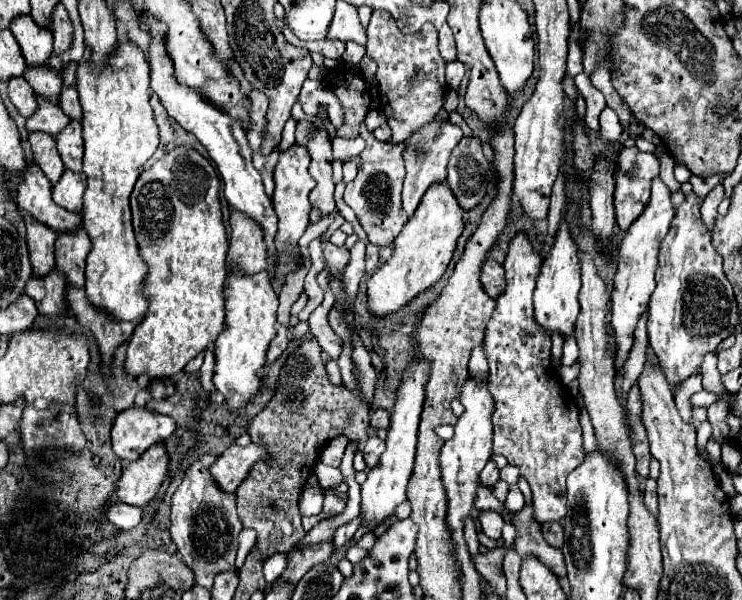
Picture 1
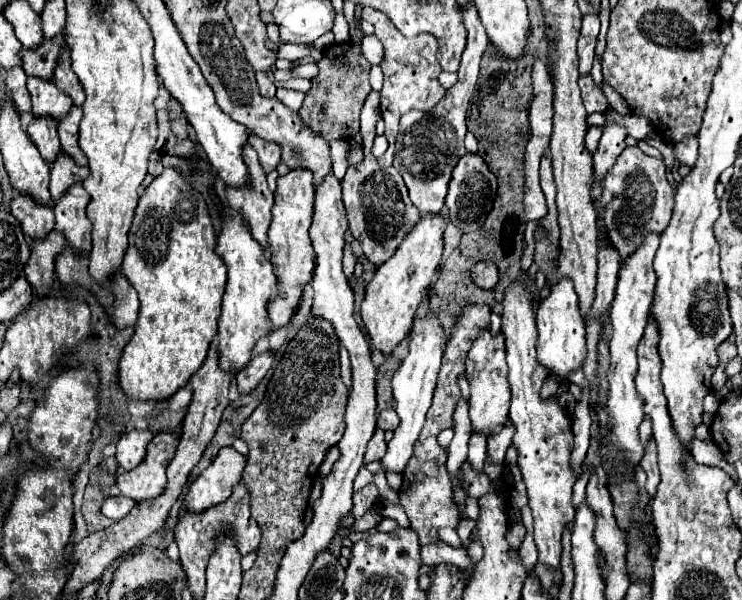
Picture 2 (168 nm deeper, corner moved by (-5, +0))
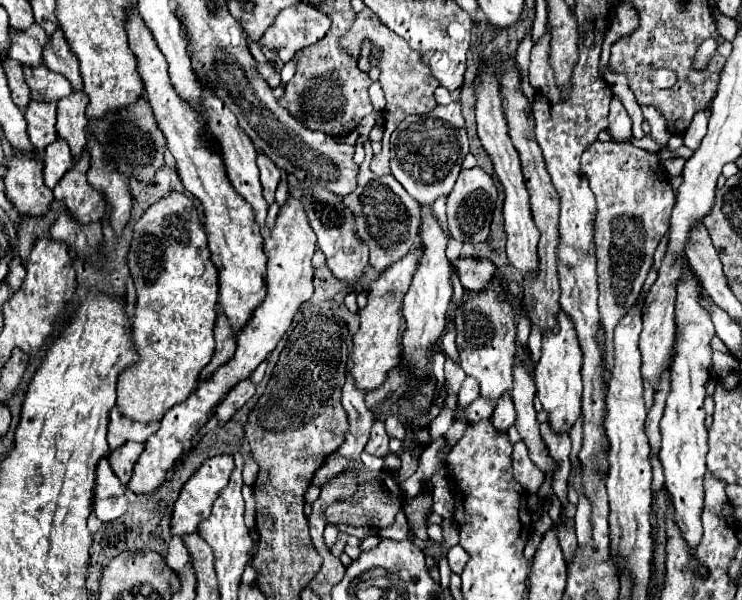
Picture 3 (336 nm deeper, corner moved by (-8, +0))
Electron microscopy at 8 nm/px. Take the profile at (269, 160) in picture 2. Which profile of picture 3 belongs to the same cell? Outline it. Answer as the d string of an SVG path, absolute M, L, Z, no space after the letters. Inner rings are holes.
M258 155L258 169L260 169L260 183L262 183L262 195L268 205L274 203L274 193L278 187L278 181L282 177L280 169L268 159L266 155Z

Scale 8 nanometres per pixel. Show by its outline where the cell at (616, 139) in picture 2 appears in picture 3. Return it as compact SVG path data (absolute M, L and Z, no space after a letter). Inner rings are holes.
M618 97L612 99L610 103L610 127L608 127L608 133L614 137L614 141L630 141L632 137L632 121L622 105L622 101Z

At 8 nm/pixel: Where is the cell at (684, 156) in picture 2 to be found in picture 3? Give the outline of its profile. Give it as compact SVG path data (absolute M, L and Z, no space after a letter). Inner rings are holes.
M710 109L698 111L690 123L690 127L684 133L684 145L690 147L692 151L700 145L700 141L706 135L706 127L708 127L708 119L710 119Z

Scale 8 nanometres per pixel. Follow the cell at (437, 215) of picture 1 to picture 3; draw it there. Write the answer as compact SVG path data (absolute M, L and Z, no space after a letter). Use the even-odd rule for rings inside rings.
M420 247L410 251L406 257L396 261L384 275L370 283L368 303L358 313L360 315L360 329L352 335L352 355L350 355L350 377L360 391L374 391L378 389L388 371L402 361L402 347L400 339L404 335L404 315L402 315L402 299L408 291L408 283L416 271L416 259L420 259Z

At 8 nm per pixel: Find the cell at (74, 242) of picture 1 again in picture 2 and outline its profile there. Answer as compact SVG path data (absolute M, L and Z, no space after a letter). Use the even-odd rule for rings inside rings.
M73 185L67 195L63 195L55 207L55 229L67 239L77 255L89 255L91 251L91 221L85 215L89 203L89 193L81 185Z

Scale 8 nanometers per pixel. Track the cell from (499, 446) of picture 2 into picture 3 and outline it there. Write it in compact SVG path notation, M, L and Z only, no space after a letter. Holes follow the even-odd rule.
M504 393L496 407L494 407L494 413L492 413L492 423L496 425L496 429L500 431L506 431L516 419L516 409L514 409L514 403L512 403L512 395L510 393Z

